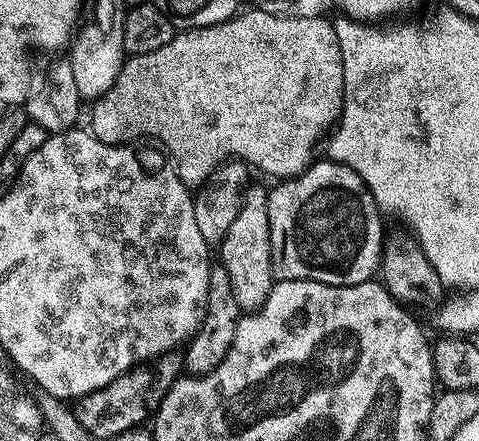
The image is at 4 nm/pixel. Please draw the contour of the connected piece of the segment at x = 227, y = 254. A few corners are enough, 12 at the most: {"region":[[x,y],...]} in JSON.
{"region":[[250,183],[219,245],[242,313],[267,302],[269,188]]}

